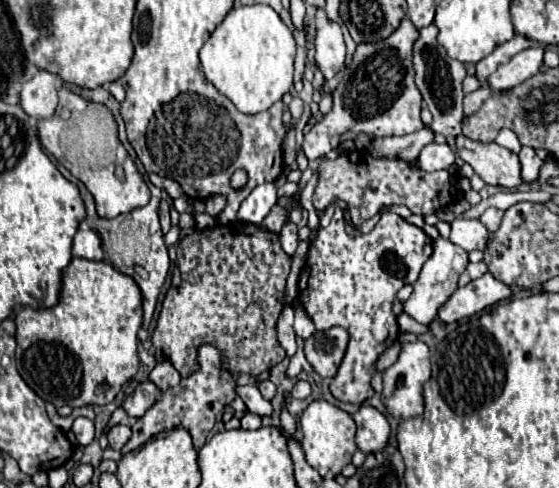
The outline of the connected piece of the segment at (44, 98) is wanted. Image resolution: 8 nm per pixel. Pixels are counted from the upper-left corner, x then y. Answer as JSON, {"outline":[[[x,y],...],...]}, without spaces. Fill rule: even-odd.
{"outline":[[[38,71],[30,81],[22,85],[20,105],[22,109],[36,119],[50,119],[58,105],[58,87],[60,77],[48,71]]]}

